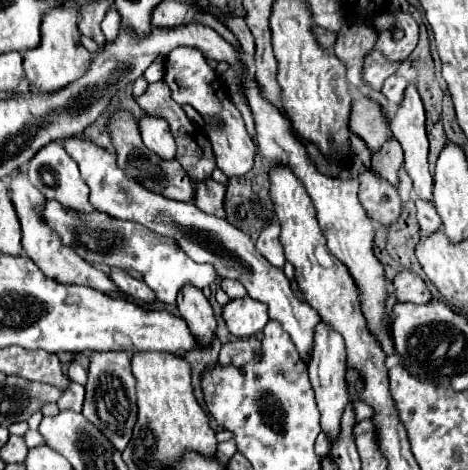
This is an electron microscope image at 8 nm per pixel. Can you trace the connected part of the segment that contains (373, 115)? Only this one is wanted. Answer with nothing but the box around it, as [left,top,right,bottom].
[349,99,391,151]

